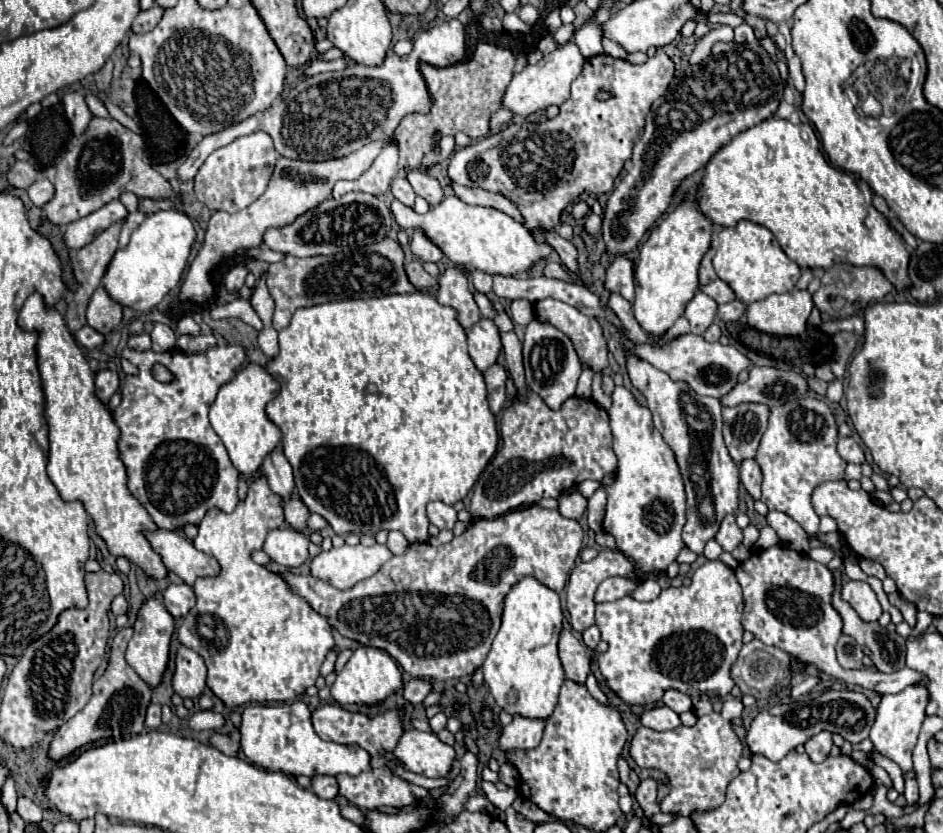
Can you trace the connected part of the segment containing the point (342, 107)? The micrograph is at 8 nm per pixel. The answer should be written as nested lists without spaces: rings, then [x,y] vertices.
[[[443,22],[439,26],[427,28],[413,40],[413,50],[409,56],[397,56],[389,52],[381,66],[361,66],[351,62],[345,70],[325,72],[301,80],[285,98],[275,102],[265,114],[255,114],[223,132],[205,136],[189,154],[189,158],[179,166],[179,180],[191,180],[207,156],[227,146],[239,136],[253,134],[257,130],[267,132],[273,138],[275,150],[291,160],[329,160],[341,154],[351,154],[367,142],[383,140],[393,136],[403,116],[411,112],[425,114],[431,106],[425,78],[419,70],[421,62],[435,68],[451,66],[463,60],[465,54],[465,28],[461,22]]]

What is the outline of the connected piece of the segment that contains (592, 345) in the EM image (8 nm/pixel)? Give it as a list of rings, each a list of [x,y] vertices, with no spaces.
[[[551,298],[541,300],[541,302],[535,304],[535,318],[541,320],[541,322],[549,322],[557,330],[567,334],[573,340],[573,346],[575,346],[581,362],[589,364],[595,372],[603,370],[607,366],[607,342],[605,342],[603,330],[601,330],[599,322],[595,318],[589,318],[589,316],[581,314],[577,308],[573,308],[573,306],[565,304],[565,302],[559,302],[559,300],[551,300]]]

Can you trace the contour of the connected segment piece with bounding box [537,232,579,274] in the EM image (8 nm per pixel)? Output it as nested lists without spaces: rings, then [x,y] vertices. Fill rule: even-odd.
[[[537,232],[539,238],[547,240],[549,246],[555,248],[555,252],[559,254],[563,266],[571,272],[571,274],[579,274],[579,264],[577,264],[577,248],[569,242],[569,240],[563,240],[559,234],[555,232]]]

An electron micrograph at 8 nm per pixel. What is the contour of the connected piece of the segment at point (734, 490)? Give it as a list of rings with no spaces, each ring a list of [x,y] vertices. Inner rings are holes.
[[[627,354],[627,370],[633,386],[647,398],[655,428],[675,454],[687,492],[687,524],[683,528],[683,542],[691,552],[701,554],[705,544],[717,534],[721,518],[737,510],[739,496],[739,468],[729,458],[721,436],[721,402],[717,398],[693,394],[685,382],[673,382],[665,372],[645,366],[645,362],[633,358],[633,354]]]

